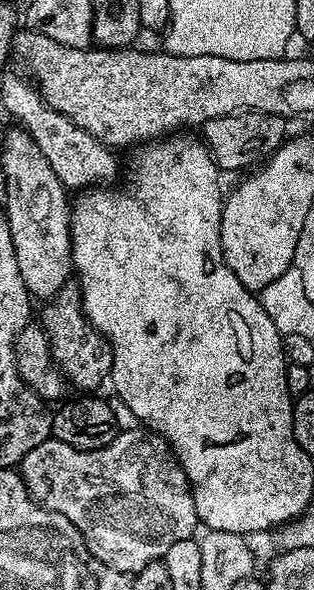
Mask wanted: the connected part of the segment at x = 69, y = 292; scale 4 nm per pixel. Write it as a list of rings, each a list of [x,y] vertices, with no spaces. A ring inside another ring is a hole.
[[[69,281],[52,299],[42,304],[43,319],[41,326],[47,334],[51,346],[51,356],[55,364],[62,371],[63,378],[73,388],[80,387],[80,392],[95,393],[102,383],[106,384],[113,369],[113,349],[109,341],[91,322],[83,311],[83,294],[79,291],[79,284]]]

